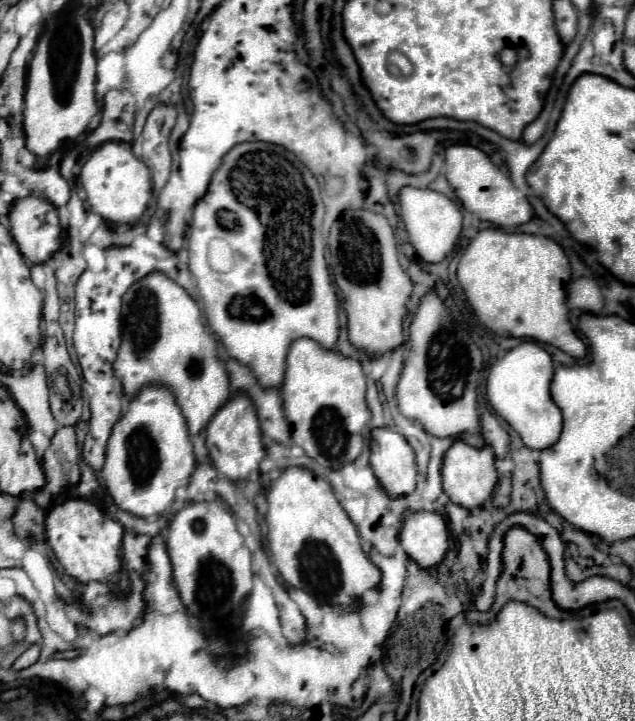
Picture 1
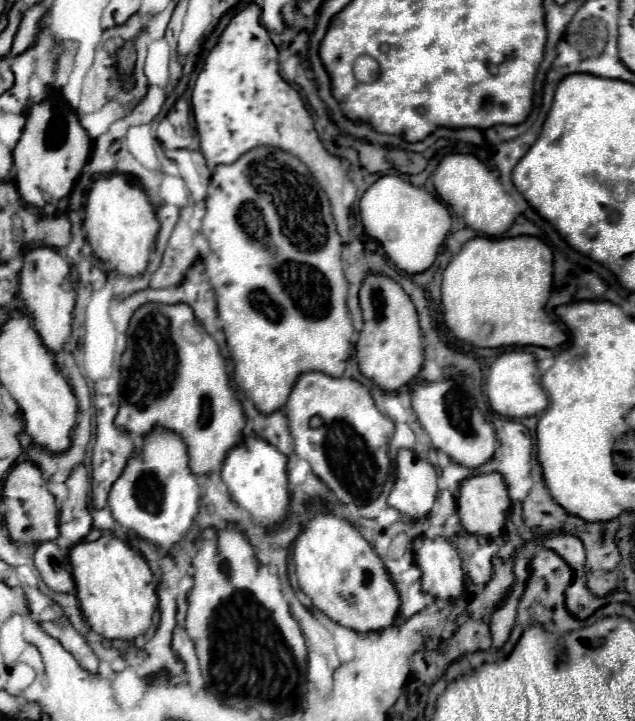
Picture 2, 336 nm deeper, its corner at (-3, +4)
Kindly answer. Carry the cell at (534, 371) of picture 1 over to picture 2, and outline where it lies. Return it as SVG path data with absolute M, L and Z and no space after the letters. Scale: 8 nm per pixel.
M510 350L500 354L490 366L490 374L486 380L486 394L492 410L506 418L530 418L548 408L548 396L536 376L538 364L536 356L526 350Z

